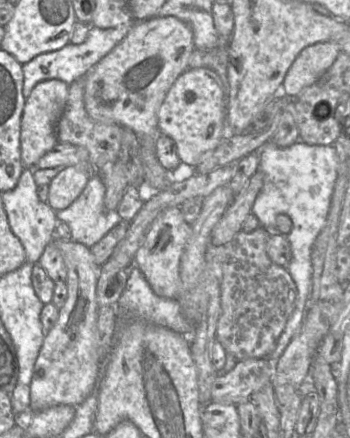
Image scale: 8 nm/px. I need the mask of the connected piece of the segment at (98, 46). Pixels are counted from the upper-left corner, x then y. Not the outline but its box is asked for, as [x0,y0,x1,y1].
[22,19,139,99]

